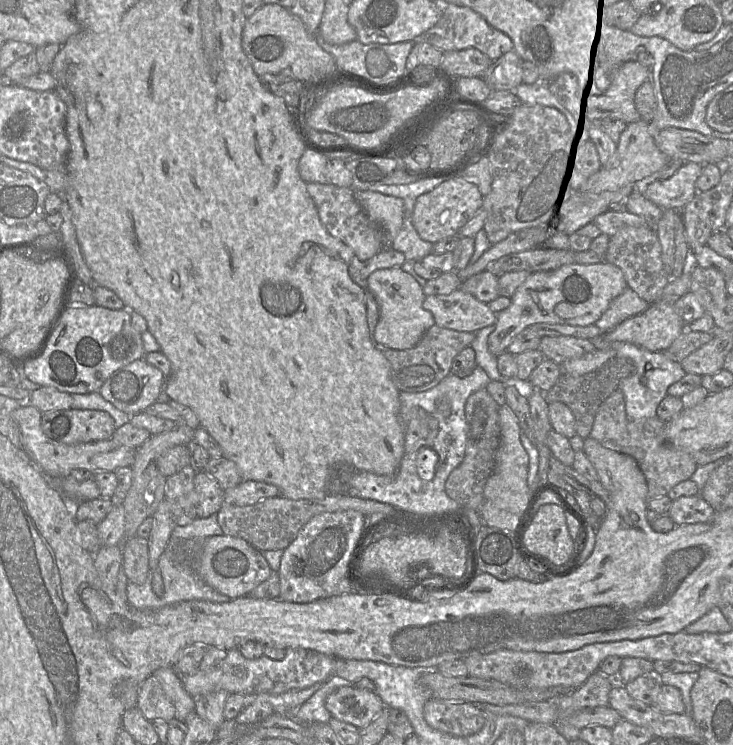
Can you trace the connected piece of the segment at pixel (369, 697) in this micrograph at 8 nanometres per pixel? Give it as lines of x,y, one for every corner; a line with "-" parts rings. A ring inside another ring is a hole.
354,685
341,687
326,699
331,716
361,729
372,722
386,706
375,691

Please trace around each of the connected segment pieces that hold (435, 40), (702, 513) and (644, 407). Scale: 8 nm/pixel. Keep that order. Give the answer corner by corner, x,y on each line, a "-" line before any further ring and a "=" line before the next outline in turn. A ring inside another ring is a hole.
440,3
441,15
437,23
424,33
415,37
412,42
426,42
442,52
475,48
487,55
492,61
513,50
511,39
501,31
490,26
487,21
469,7
451,3
=
701,495
680,497
673,500
667,515
676,526
686,524
705,523
716,514
714,508
=
603,336
590,339
597,350
613,349
615,357
626,357
636,365
633,375
623,379
619,388
625,398
625,409
629,420
636,421
643,418
657,417
660,402
668,395
668,388
685,376
685,371
679,362
671,360
665,351
651,352
642,347
627,342
607,342

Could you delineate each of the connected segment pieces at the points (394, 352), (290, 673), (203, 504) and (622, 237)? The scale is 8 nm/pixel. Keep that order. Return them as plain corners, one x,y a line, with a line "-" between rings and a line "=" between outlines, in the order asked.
368,289
365,290
366,316
369,328
369,338
372,344
381,351
391,365
391,378
396,388
401,392
424,392
436,386
450,373
454,357
465,347
470,346
475,338
475,332
457,331
434,324
412,348
405,350
392,349
376,341
374,329
379,319
378,303
=
234,648
234,649
228,650
226,657
213,669
207,670
207,671
202,671
202,670
199,669
195,674
182,676
182,683
183,683
184,689
191,696
207,694
207,693
210,693
210,692
216,692
216,691
220,691
220,690
225,690
225,691
229,692
230,694
232,694
232,693
250,694
250,693
262,693
262,692
268,692
268,693
271,693
271,694
281,694
281,693
287,692
287,691
292,690
292,689
309,688
316,683
326,682
330,677
335,675
336,664
337,664
338,660
343,660
343,659
338,659
338,658
335,658
335,657
332,657
332,656
328,656
328,655
325,655
325,654
322,654
322,653
318,653
318,652
303,649
303,648
289,648
289,649
287,649
287,654
284,657
284,659
282,659
282,660
271,659
271,658
267,657
265,654
262,655
261,657
259,657
259,658
256,658
256,659
248,659
248,658
246,658
242,655
239,648
=
204,470
196,472
193,482
198,495
197,518
207,518
218,513
224,504
224,490
220,484
=
626,226
610,238
605,260
619,267
624,273
627,285
640,298
652,304
663,293
671,280
662,259
662,247
656,231
648,226

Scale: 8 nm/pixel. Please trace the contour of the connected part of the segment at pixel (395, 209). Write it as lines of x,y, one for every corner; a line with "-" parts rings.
355,190
355,198
369,218
383,229
385,247
390,246
402,227
403,200
372,190

